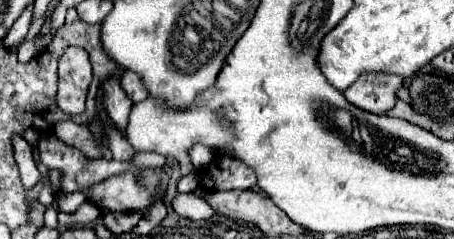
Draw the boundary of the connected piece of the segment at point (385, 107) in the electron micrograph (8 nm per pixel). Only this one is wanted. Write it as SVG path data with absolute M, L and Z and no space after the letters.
M364 72L364 76L344 90L344 96L350 104L366 112L384 114L396 104L396 90L402 86L402 82L404 80L396 74Z

